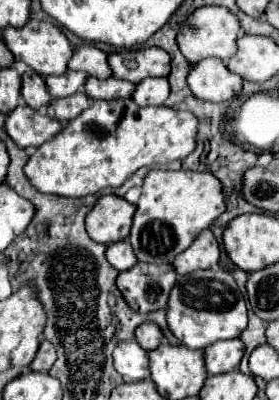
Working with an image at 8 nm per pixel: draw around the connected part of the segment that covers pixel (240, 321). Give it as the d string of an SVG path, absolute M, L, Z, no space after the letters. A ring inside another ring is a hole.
M221 267L177 277L167 305L167 323L173 335L189 349L205 349L221 339L235 339L247 327L247 303L233 275Z

